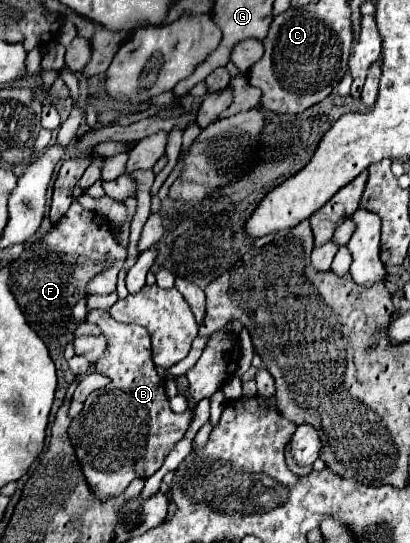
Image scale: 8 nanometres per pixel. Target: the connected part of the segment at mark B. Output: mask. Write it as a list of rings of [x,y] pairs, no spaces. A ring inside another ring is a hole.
[[[98,309],[90,311],[86,321],[98,325],[108,341],[106,355],[98,359],[96,371],[106,375],[110,383],[84,401],[84,409],[72,419],[68,435],[90,489],[98,499],[106,501],[112,495],[120,495],[132,479],[148,479],[162,467],[166,455],[186,433],[190,411],[172,413],[164,379],[152,363],[150,335],[144,327],[118,323],[108,311]]]

